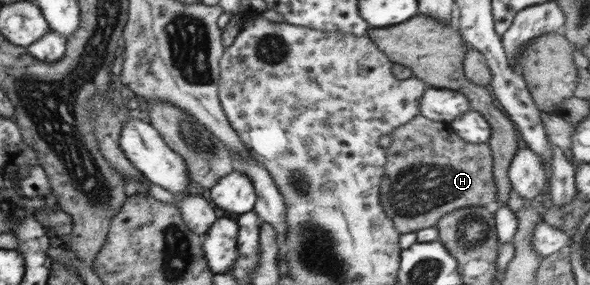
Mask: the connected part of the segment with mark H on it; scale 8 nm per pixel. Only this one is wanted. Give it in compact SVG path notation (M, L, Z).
M421 114L399 126L390 136L393 141L386 149L388 163L380 183L380 200L387 217L392 219L400 234L433 227L441 217L456 209L485 206L496 201L498 187L492 172L493 151L487 143L469 143L454 132L449 122L433 121Z

